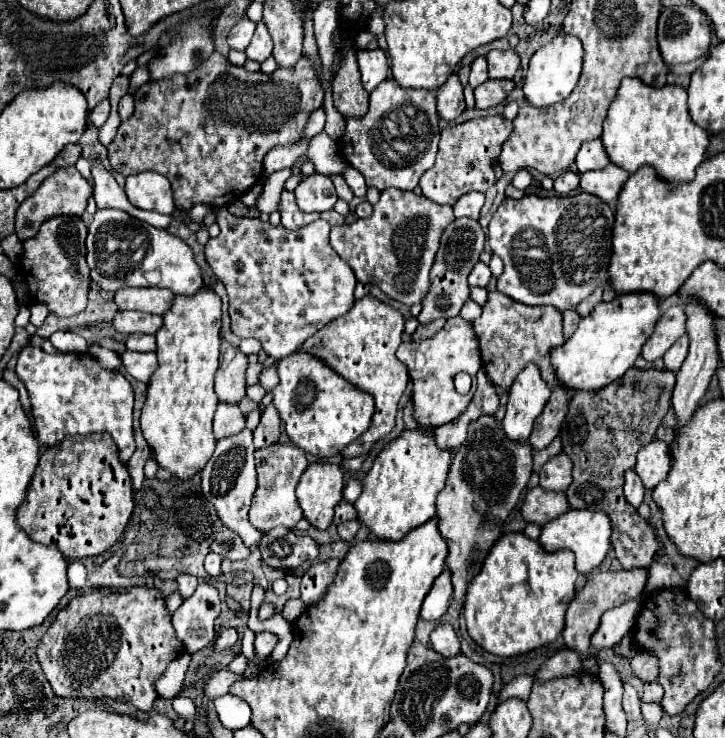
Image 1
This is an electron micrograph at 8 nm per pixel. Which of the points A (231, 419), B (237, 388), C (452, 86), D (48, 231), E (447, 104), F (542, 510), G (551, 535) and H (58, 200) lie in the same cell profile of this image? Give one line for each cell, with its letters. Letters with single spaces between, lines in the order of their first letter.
A
B
C E
D
F
G
H

